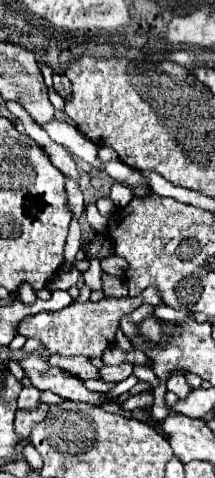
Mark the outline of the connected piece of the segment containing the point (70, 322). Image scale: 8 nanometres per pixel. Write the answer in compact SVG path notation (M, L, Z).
M147 288L135 298L103 298L99 302L85 302L85 304L71 304L57 312L39 312L23 318L17 326L17 334L25 338L39 340L49 354L61 354L71 356L79 354L85 358L99 358L105 348L109 348L115 342L115 334L119 330L119 322L123 316L131 314L141 304L159 304L159 296L155 290Z

